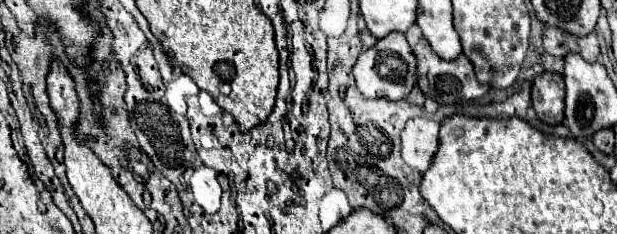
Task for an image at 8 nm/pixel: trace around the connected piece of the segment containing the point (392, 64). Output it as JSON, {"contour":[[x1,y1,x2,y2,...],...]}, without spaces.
{"contour":[[389,34,381,40,377,40,375,46,367,48,359,54,355,66,353,66,353,78,359,88,359,92,365,98,387,98,387,100,403,100,411,88,415,86,415,72,417,72,417,60,407,44,403,34]]}

